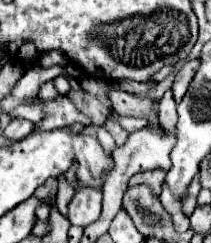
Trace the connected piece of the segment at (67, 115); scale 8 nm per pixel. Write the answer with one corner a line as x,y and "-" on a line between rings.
58,96
56,100
46,102
46,116
36,124
36,130
56,130
72,122
82,122
84,126
90,124
88,118
82,116
66,96

